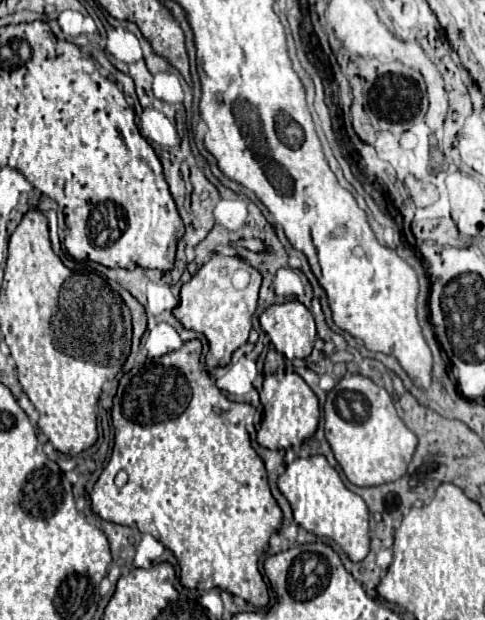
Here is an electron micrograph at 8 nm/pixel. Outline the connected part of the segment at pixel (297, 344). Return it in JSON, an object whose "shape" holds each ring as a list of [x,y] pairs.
{"shape":[[[295,299],[273,303],[261,313],[259,321],[275,349],[287,359],[305,359],[311,355],[317,333],[313,315],[303,303]]]}

